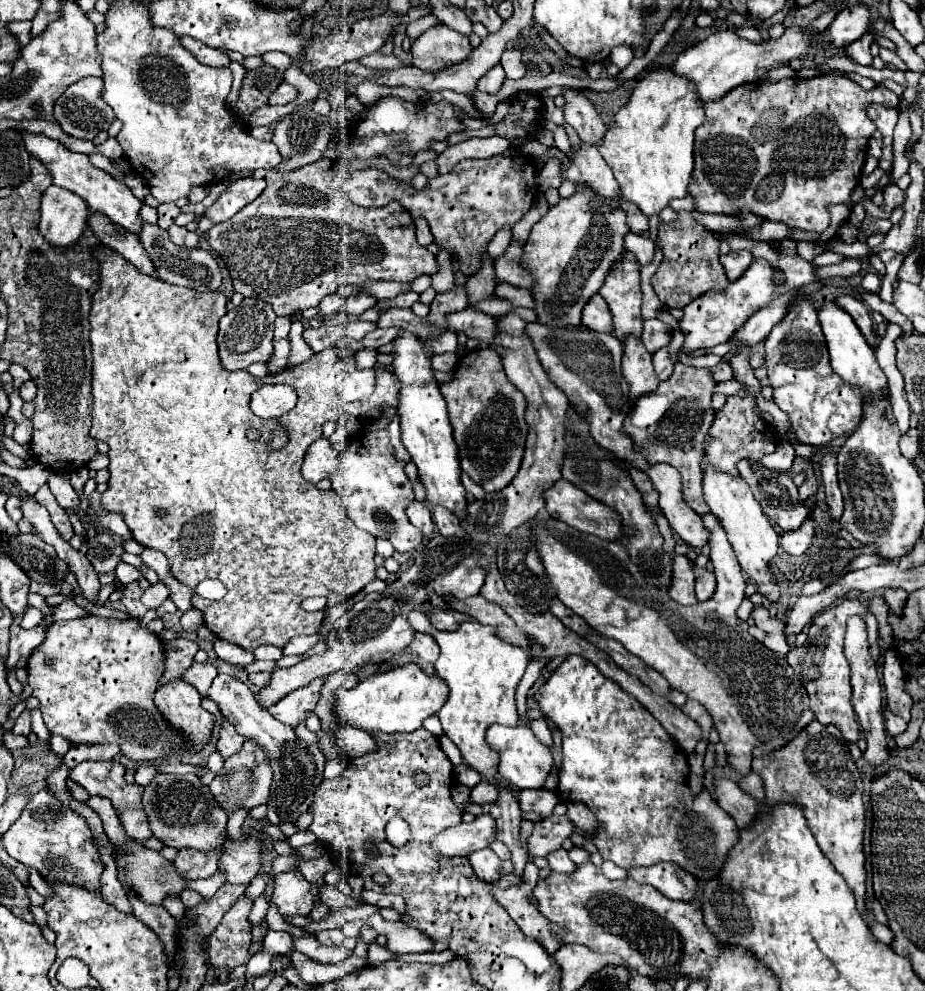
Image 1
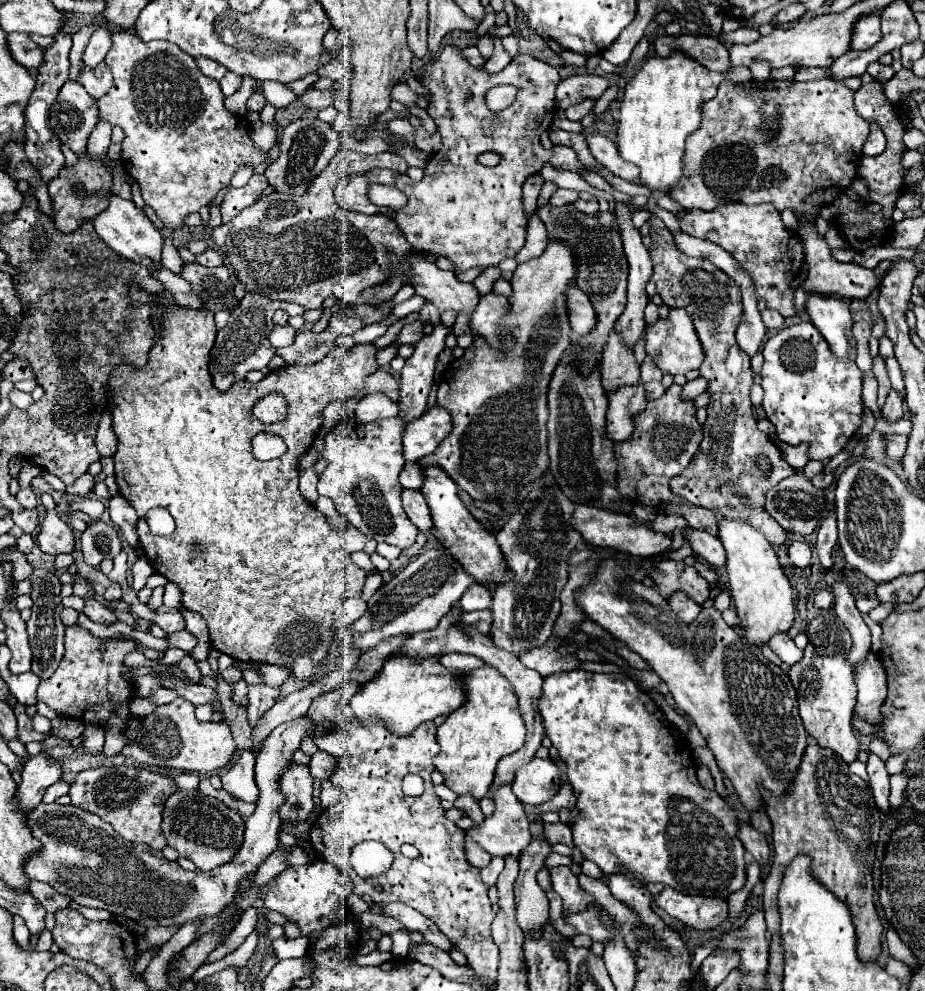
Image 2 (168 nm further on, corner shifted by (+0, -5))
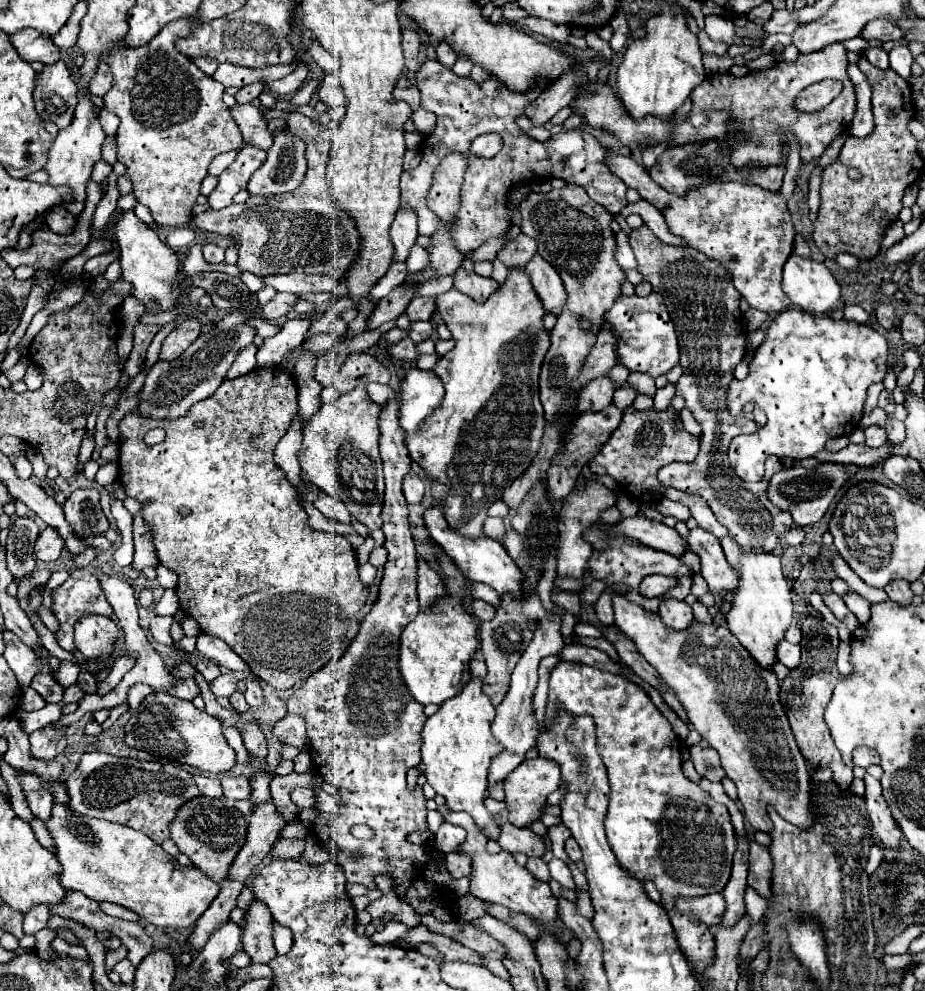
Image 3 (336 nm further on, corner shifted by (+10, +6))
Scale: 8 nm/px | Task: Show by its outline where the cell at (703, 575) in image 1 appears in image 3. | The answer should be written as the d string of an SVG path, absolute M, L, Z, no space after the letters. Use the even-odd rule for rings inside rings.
M596 523L592 525L592 529L586 533L586 539L592 543L594 547L594 553L588 561L588 571L594 579L604 579L608 583L608 587L612 587L614 583L626 583L630 587L630 591L626 593L626 597L632 601L632 603L638 603L642 605L646 611L658 611L658 605L662 599L670 599L670 597L676 597L676 599L684 599L688 593L690 593L690 585L692 585L692 571L678 559L678 557L672 557L670 553L664 553L664 551L656 551L656 549L650 549L650 547L644 547L636 541L628 541L628 539L622 539L622 537L608 537L606 533L602 533L602 525ZM646 575L668 575L668 577L676 577L676 585L668 589L666 595L660 595L660 597L652 597L652 599L646 599L644 595L640 595L638 591L638 585L640 581L646 577Z

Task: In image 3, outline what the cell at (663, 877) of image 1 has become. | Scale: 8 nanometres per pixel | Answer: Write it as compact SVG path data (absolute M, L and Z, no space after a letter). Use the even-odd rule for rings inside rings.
M710 893L710 895L702 895L702 897L692 897L692 899L678 897L674 905L680 913L694 915L704 925L718 925L720 917L726 909L724 897L720 893Z

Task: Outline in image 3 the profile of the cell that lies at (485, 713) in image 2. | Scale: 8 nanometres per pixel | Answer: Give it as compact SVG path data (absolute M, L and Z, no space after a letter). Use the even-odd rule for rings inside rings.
M472 677L458 697L448 699L440 709L426 719L422 731L422 763L428 783L438 795L446 799L450 811L466 811L472 815L478 827L484 827L488 839L498 837L498 825L494 817L484 807L486 797L486 777L494 755L502 751L502 745L494 739L490 725L494 721L496 707L492 699L482 693L482 681Z

